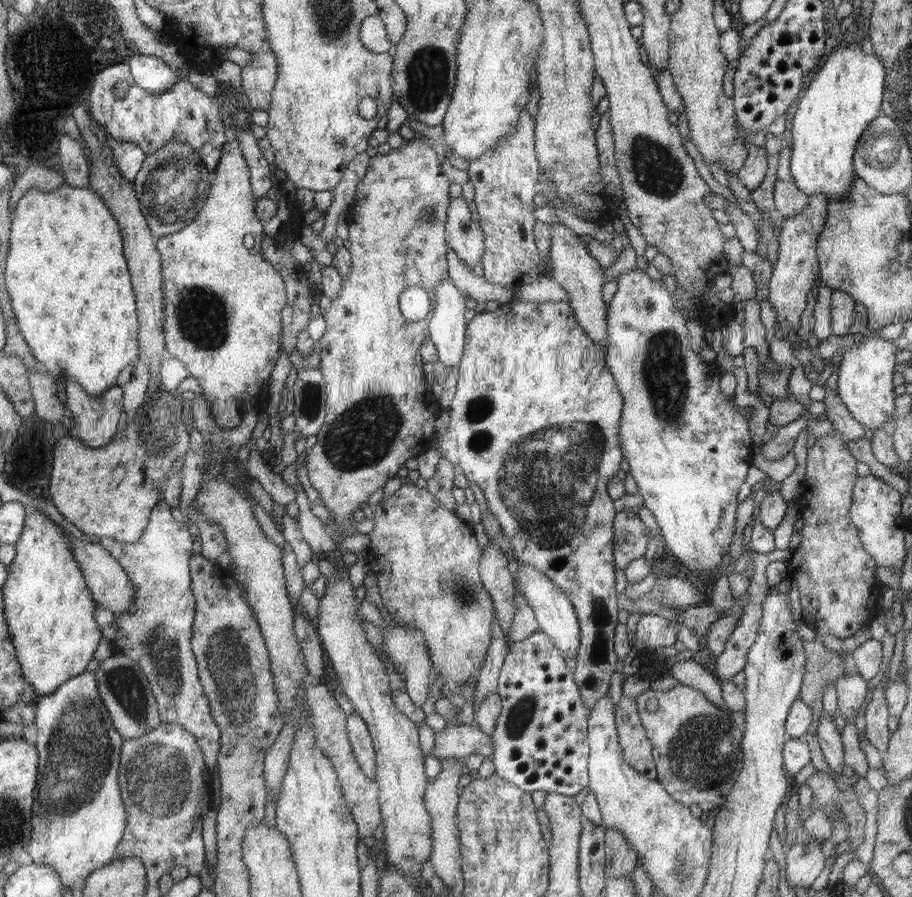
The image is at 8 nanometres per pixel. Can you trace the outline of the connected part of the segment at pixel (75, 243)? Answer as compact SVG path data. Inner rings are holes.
M64 184L54 192L46 192L32 188L14 208L9 233L8 268L5 274L8 295L11 299L11 310L15 314L20 332L26 343L32 349L38 364L54 376L55 382L59 377L68 379L74 377L91 395L101 395L116 384L120 370L140 352L138 347L139 322L133 286L130 284L129 268L126 268L126 258L123 253L123 239L110 208L100 195L91 189L75 188Z

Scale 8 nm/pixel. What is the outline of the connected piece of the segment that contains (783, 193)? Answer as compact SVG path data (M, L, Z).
M782 145L779 151L779 162L773 189L773 200L776 210L784 216L784 219L792 215L801 214L807 208L809 196L796 185L791 176L791 152L792 148Z

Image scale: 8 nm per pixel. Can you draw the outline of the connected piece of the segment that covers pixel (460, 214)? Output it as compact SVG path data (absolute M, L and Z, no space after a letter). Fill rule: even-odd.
M455 198L449 207L447 217L447 247L452 249L462 263L470 269L481 271L480 264L484 255L484 238L479 225L472 220L472 212L465 198Z

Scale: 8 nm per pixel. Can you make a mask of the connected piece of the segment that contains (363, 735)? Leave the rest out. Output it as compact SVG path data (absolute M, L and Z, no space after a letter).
M356 712L349 716L347 727L350 731L352 750L355 750L355 757L359 759L360 766L370 778L376 778L375 768L378 763L376 762L376 749L370 728Z

